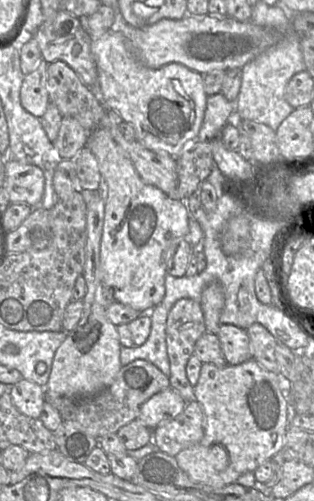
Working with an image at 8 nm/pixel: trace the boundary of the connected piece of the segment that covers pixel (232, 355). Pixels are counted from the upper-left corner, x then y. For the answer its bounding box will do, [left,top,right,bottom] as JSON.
[217,324,252,365]

